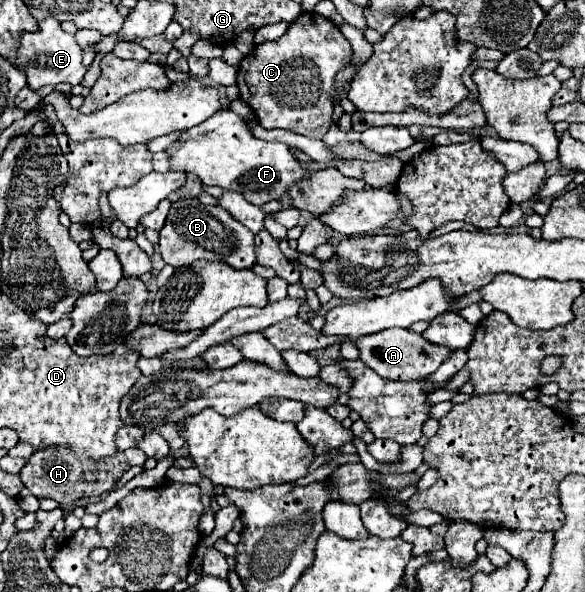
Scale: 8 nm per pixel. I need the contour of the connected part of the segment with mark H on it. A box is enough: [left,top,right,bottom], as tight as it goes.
[20,448,146,504]

